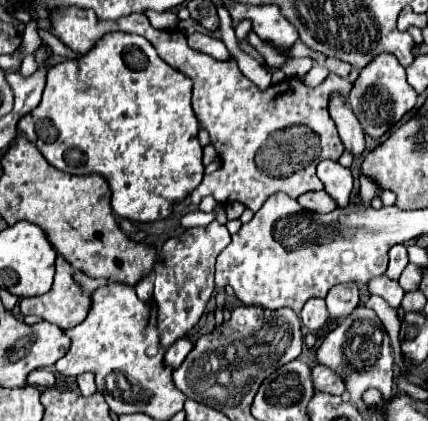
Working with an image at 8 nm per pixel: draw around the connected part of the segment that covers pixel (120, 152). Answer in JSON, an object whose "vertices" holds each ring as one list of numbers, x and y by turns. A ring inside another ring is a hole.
{"vertices":[[107,33,105,39,101,39,87,55,79,57,79,59,67,59,55,67,51,67,47,71,47,85,43,91,43,99,41,103,29,111,25,117,21,117,21,121,17,123,17,133,27,137,27,141,31,141,41,155,57,169,61,169,63,173,69,175,89,175,89,173,97,173,101,177,107,179,109,187,111,187,111,207,114,213,123,219,129,221,137,221,137,223,153,223,153,221,161,221,167,219,173,213,173,207,177,203,181,203,203,179,203,169,201,169,201,145,197,139,197,117,191,109,191,89,193,89,193,81,183,75,177,73,173,67,169,67,155,51,155,47,151,47,147,43,147,39,139,37,139,35,129,35,129,33]]}

